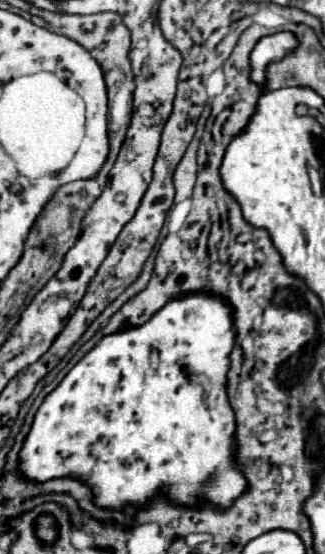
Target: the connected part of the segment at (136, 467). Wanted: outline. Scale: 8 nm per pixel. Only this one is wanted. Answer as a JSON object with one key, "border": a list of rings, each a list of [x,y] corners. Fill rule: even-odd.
{"border":[[[192,293],[192,295],[184,295],[184,297],[172,297],[144,325],[128,327],[128,329],[122,329],[122,331],[116,331],[116,333],[110,333],[110,335],[102,337],[98,341],[98,345],[94,349],[90,349],[68,371],[68,375],[60,381],[60,385],[46,395],[40,409],[36,411],[32,429],[30,429],[28,437],[24,439],[22,449],[18,453],[18,471],[20,471],[20,475],[34,481],[34,483],[44,483],[44,481],[58,479],[58,477],[74,477],[74,479],[86,483],[92,489],[94,505],[104,507],[104,509],[116,509],[116,511],[122,511],[122,509],[128,509],[128,507],[142,509],[150,501],[154,501],[158,495],[166,495],[166,499],[170,503],[180,505],[180,507],[198,507],[200,503],[210,503],[218,511],[226,511],[228,507],[232,507],[234,501],[248,487],[246,475],[242,473],[242,469],[236,461],[236,449],[238,449],[236,441],[234,441],[236,417],[234,417],[234,409],[232,409],[232,405],[228,401],[228,393],[226,393],[226,375],[228,375],[228,369],[230,369],[230,353],[232,353],[234,343],[236,343],[232,313],[234,313],[234,309],[228,303],[228,299],[224,299],[220,295],[214,295],[214,293]],[[152,351],[158,351],[156,369],[152,367],[152,359],[150,359]]]}

